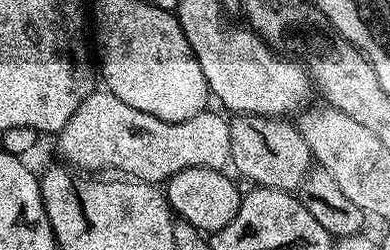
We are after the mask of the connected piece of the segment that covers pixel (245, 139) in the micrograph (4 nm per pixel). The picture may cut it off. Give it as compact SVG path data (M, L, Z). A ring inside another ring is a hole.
M236 116L230 122L230 164L255 187L279 189L283 193L298 190L313 168L313 158L305 139L290 120L277 117Z

